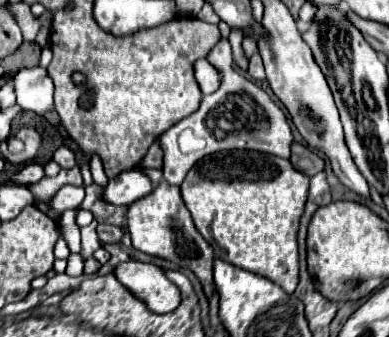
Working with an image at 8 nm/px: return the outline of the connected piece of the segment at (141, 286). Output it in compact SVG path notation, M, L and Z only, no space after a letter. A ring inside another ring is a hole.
M127 261L115 271L119 281L127 285L153 313L169 313L177 309L181 295L175 283L171 283L165 271L153 263Z

